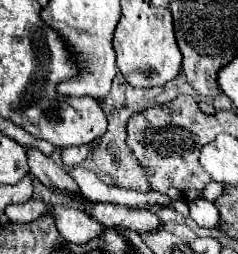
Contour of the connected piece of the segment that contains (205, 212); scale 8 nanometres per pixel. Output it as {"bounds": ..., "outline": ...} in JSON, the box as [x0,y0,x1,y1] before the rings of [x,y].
{"bounds":[187,198,219,228],"outline":[[[193,198],[187,202],[189,206],[189,218],[195,220],[203,228],[215,228],[215,220],[219,220],[219,212],[213,202],[205,198]]]}

